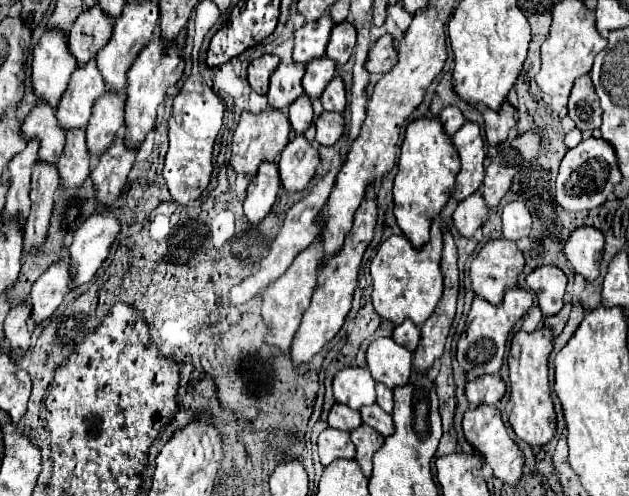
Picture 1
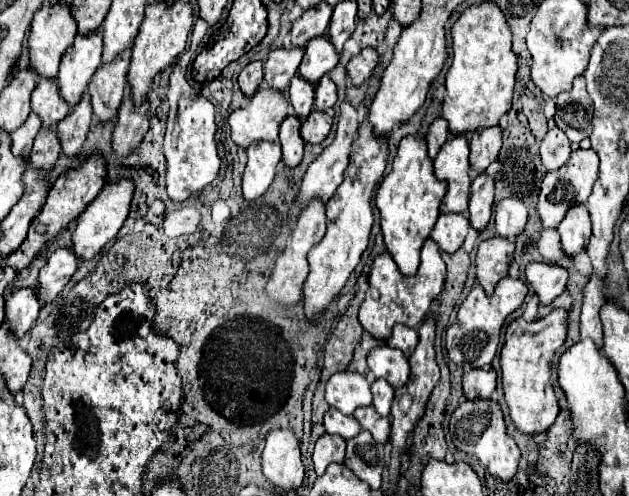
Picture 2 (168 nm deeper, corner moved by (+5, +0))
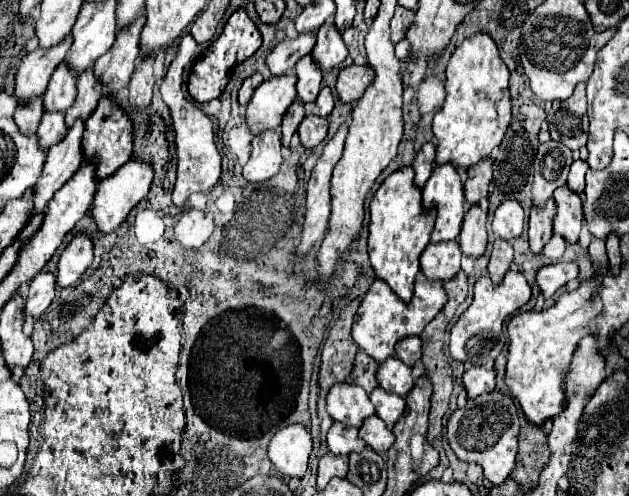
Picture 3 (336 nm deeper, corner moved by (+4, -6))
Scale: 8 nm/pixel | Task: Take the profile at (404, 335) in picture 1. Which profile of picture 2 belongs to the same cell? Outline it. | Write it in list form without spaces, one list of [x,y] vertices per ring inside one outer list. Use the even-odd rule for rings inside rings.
[[[396,324],[396,328],[392,330],[392,334],[388,338],[388,346],[402,350],[404,356],[410,356],[414,352],[416,344],[418,344],[416,328],[408,328],[404,324]]]

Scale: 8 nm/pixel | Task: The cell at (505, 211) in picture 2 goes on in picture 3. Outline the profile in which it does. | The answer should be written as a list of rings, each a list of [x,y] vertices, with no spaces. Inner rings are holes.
[[[503,200],[495,210],[493,232],[503,240],[515,240],[523,232],[523,208],[517,200]]]

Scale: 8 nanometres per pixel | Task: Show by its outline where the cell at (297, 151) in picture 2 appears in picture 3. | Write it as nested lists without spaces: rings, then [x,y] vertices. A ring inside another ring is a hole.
[[[295,100],[289,110],[285,112],[285,118],[283,118],[283,124],[281,124],[281,132],[283,132],[283,146],[289,146],[289,140],[291,136],[295,134],[297,126],[301,124],[301,120],[305,118],[305,106],[301,100]]]

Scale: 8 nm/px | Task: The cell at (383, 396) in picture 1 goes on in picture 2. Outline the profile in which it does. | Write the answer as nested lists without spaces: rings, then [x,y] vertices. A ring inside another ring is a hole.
[[[374,380],[372,382],[372,394],[374,394],[372,406],[376,408],[376,412],[380,416],[388,416],[390,404],[392,404],[392,398],[394,398],[394,388],[388,386],[384,380]]]

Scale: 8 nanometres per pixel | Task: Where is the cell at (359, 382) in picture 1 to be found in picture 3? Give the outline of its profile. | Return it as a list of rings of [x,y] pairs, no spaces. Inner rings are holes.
[[[351,382],[335,384],[327,394],[327,412],[333,420],[361,428],[363,420],[375,414],[375,406],[371,404],[367,392]]]

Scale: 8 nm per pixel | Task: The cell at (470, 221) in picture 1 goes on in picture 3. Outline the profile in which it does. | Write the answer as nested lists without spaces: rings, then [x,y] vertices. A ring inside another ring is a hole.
[[[457,242],[429,244],[421,254],[421,272],[427,280],[447,282],[459,272],[459,262],[461,250],[457,248]]]

